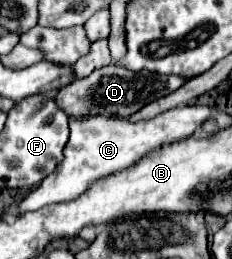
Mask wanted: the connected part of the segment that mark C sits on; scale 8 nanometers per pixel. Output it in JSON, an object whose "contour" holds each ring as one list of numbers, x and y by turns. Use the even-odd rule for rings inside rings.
{"contour":[[187,105,187,107,169,109,167,113,161,113,155,119,139,121,139,123,129,123,123,119,101,117,101,115,95,115,91,119,69,117,71,137,65,145,65,159,57,165,57,169,51,175,47,175,41,181,39,187,35,187,17,205,17,213,21,215,27,211,37,211,37,209,53,205,53,203,73,201,79,195,83,195,93,181,99,181,103,177,129,169,131,165,141,161,153,149,161,149,163,145,169,145,169,143,181,141,185,137,191,137,195,133,201,133,201,125,209,117,211,117,211,109,203,107,203,105]]}

